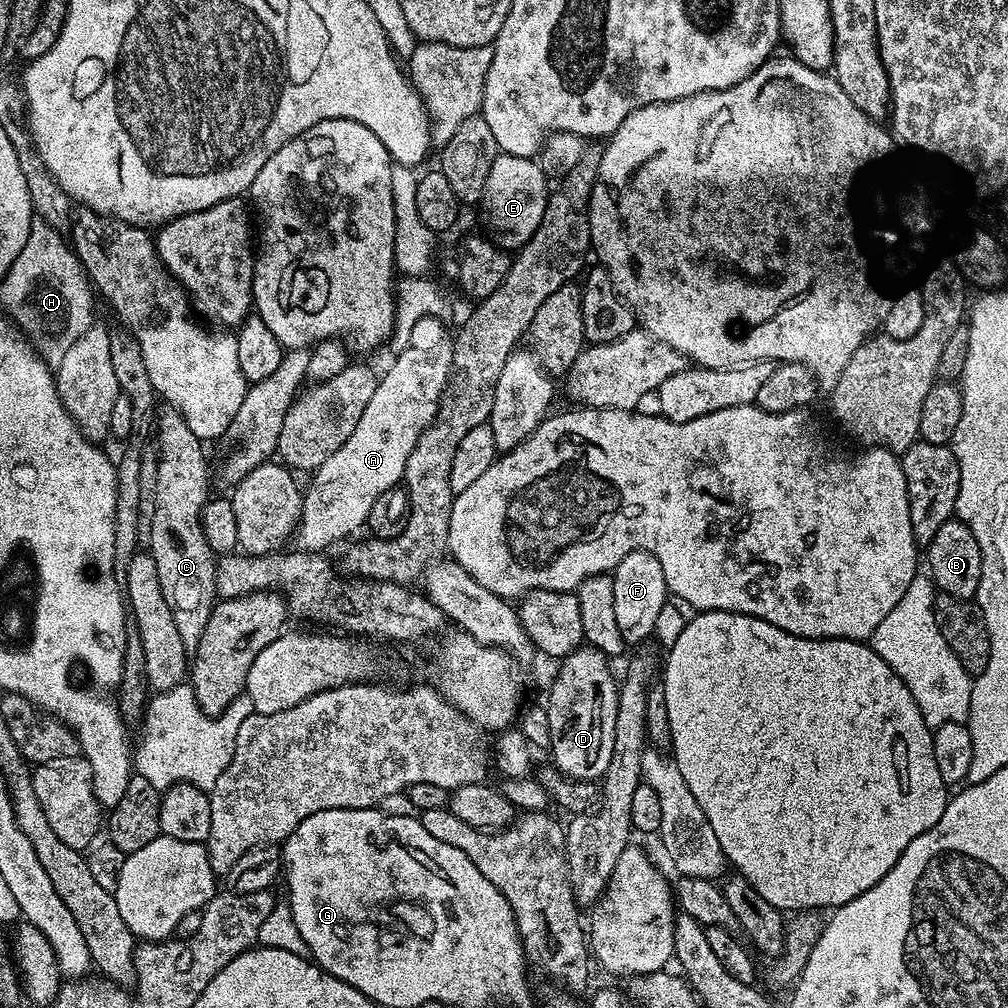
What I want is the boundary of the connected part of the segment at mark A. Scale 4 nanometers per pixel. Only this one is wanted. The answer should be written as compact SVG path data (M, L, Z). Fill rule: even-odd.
M424 316L417 325L414 326L410 333L409 344L398 353L395 353L392 365L388 368L388 373L381 375L376 381L376 389L374 390L374 398L370 398L370 403L366 405L366 410L362 410L362 418L358 418L358 426L354 426L354 434L350 434L350 438L346 438L346 442L342 442L342 446L338 446L338 450L334 450L334 454L330 454L330 458L326 458L326 462L322 462L320 468L315 469L314 475L311 477L312 485L306 488L303 493L304 505L302 506L302 514L300 515L299 525L294 533L294 544L297 549L305 552L323 553L324 548L328 548L331 544L339 542L343 536L348 536L351 532L356 532L359 528L363 529L368 522L370 514L370 506L374 506L374 502L378 502L381 494L386 494L386 490L397 487L404 479L404 471L406 470L406 458L410 458L410 450L414 450L414 446L418 442L418 438L422 433L432 425L436 415L440 412L440 399L444 397L444 390L448 386L448 377L452 375L452 342L454 339L453 333L447 332L444 329L443 319L435 316Z

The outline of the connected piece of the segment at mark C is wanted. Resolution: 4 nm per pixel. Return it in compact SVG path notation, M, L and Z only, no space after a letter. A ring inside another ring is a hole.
M165 407L159 413L158 419L155 422L154 429L154 451L157 455L158 462L158 486L156 487L156 509L154 510L154 518L146 528L146 544L152 553L154 563L158 566L158 582L162 585L162 598L166 598L166 606L170 606L170 614L174 616L174 626L178 628L178 634L182 636L182 642L189 650L194 650L198 646L198 642L202 638L202 630L206 630L206 622L212 613L212 606L216 603L218 597L216 595L216 577L218 575L218 556L213 552L211 546L206 542L206 536L200 525L200 514L204 511L204 505L210 499L208 493L208 460L204 457L205 445L194 434L194 430L190 430L190 426L186 426L186 422L182 418L182 414L178 414L174 408Z

